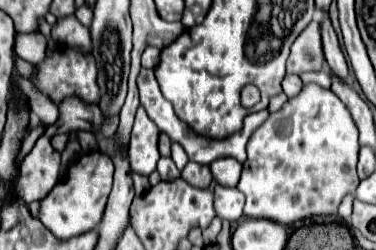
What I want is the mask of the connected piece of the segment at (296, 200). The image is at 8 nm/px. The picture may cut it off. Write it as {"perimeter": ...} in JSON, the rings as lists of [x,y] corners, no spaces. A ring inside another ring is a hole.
{"perimeter":[[[305,84],[303,90],[289,98],[281,110],[273,112],[251,136],[247,146],[249,158],[243,164],[237,188],[245,194],[245,216],[267,218],[285,226],[307,216],[337,214],[343,196],[353,194],[359,186],[357,156],[359,156],[359,130],[345,110],[345,104],[327,88],[319,84]]]}

